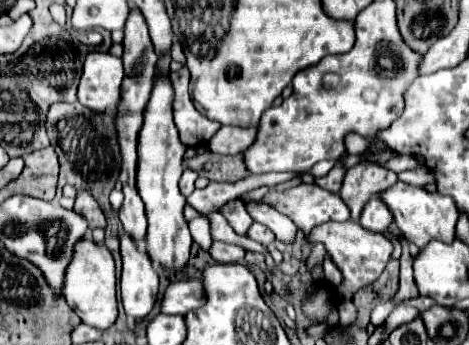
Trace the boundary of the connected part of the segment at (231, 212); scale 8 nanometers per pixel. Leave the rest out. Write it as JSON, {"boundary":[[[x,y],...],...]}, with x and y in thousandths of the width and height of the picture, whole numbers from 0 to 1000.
{"boundary":[[[516,577],[490,583],[471,600],[467,614],[484,635],[505,678],[525,684],[527,667],[539,646],[539,635],[527,617]]]}

